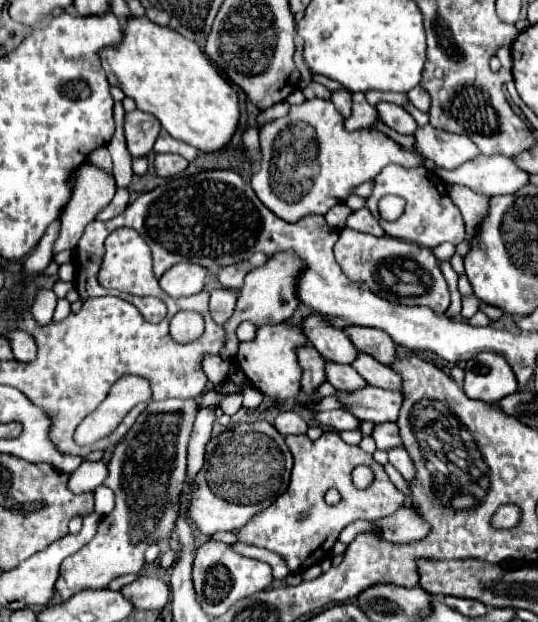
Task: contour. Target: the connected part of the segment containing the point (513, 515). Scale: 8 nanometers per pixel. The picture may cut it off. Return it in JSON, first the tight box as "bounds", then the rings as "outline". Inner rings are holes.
{"bounds":[492,505,520,529],"outline":[[[500,505],[496,513],[492,515],[492,527],[494,529],[512,529],[520,523],[520,507],[518,505]]]}

